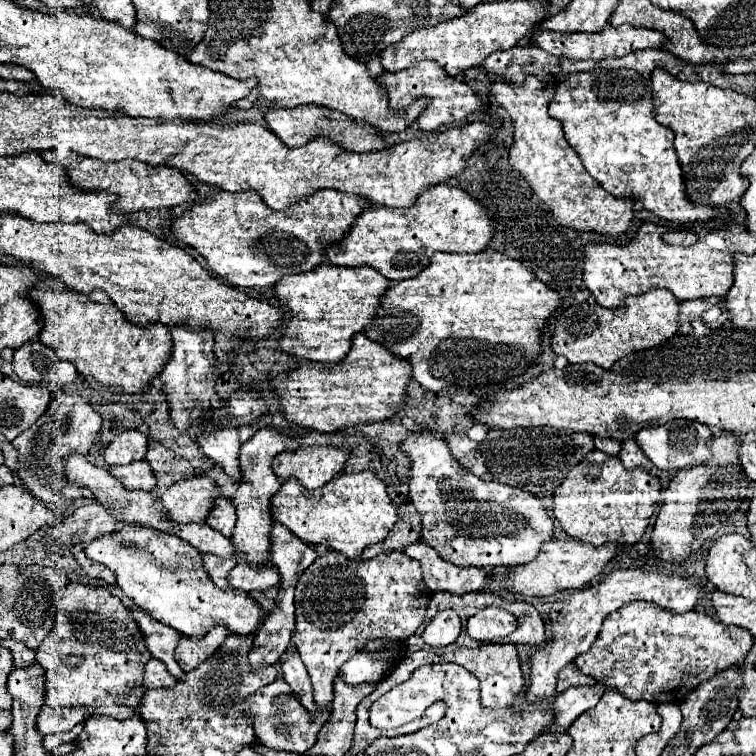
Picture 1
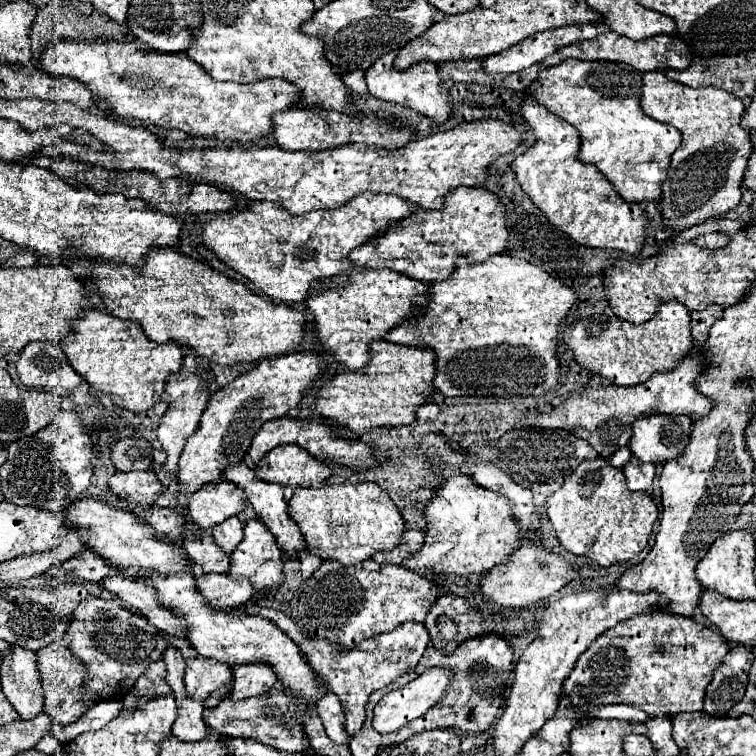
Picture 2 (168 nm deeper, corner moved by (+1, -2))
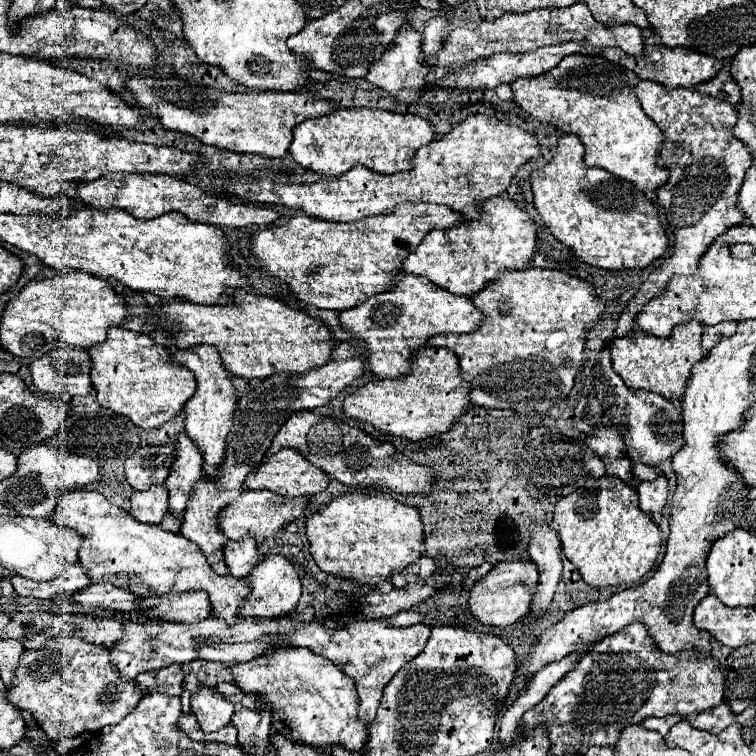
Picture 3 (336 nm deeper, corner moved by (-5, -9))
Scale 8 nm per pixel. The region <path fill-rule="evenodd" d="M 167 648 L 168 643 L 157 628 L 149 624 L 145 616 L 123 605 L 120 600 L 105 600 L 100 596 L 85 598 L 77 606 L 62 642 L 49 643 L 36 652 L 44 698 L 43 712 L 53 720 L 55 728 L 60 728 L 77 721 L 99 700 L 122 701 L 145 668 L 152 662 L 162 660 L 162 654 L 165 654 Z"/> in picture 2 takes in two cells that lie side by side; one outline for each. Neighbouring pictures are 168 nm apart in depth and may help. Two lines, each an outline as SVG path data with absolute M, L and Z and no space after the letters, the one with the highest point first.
M89 596L79 603L62 644L86 664L85 692L99 700L122 701L150 663L162 660L168 643L145 616L128 608L120 600Z
M52 642L37 652L37 669L43 691L43 712L53 720L55 728L65 727L75 722L88 709L93 708L99 699L87 695L84 686L86 664L70 653L62 642Z

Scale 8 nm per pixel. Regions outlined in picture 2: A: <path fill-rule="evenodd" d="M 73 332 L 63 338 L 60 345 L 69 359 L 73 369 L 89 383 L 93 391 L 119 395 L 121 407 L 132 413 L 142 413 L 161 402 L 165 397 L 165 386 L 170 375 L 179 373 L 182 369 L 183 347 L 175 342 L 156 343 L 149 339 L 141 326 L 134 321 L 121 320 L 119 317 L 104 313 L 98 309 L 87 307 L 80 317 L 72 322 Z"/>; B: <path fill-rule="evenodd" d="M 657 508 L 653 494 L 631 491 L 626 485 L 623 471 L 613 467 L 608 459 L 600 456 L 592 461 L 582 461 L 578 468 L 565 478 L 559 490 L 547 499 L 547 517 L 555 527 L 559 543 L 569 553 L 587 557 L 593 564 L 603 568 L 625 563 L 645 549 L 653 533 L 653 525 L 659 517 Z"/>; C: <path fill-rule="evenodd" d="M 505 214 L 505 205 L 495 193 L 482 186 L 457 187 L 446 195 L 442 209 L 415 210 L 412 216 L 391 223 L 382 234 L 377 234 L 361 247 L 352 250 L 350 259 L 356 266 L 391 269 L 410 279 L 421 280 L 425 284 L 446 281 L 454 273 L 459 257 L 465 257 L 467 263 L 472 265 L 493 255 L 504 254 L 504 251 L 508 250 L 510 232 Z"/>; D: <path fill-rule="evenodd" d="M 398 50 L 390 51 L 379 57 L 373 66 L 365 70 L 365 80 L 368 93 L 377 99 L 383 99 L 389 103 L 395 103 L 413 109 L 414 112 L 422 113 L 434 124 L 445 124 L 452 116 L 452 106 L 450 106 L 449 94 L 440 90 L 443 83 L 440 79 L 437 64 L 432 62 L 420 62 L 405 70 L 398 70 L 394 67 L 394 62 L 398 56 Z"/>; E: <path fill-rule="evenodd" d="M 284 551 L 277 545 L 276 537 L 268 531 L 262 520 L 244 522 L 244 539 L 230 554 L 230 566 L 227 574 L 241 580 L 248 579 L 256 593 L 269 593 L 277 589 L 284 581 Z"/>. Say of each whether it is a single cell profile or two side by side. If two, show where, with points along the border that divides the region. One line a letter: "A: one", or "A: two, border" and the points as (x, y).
A: one
B: one
C: one
D: one
E: one

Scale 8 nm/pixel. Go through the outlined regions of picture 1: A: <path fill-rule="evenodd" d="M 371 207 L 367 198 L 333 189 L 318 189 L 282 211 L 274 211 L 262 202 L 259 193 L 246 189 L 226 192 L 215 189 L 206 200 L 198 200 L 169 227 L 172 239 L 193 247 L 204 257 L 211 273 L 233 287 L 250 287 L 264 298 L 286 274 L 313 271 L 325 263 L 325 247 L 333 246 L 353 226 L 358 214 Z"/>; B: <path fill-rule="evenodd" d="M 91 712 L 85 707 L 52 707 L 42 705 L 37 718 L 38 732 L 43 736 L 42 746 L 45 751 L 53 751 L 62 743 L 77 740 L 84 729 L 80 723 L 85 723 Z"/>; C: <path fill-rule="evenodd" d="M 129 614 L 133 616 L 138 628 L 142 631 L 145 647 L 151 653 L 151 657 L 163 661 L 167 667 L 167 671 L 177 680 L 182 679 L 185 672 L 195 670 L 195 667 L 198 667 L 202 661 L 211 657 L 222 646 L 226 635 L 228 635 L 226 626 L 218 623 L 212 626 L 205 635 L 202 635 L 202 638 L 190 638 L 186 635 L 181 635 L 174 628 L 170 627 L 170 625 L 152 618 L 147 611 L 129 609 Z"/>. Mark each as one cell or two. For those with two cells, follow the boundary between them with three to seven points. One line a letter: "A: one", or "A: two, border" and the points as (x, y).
A: one
B: two, border (78, 725), (67, 731), (45, 734), (43, 736)
C: two, border (181, 635), (175, 646), (173, 656), (175, 662), (185, 671)

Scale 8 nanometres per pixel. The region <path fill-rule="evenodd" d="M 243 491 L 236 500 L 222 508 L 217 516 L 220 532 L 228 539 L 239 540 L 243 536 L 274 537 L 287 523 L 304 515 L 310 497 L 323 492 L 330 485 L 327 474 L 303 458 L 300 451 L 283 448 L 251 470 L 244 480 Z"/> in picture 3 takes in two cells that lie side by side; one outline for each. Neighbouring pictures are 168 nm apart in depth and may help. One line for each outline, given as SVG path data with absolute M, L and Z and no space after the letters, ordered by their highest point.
M283 448L262 461L258 468L251 470L244 480L244 485L250 490L267 490L289 498L311 497L323 492L330 485L327 474L303 458L300 451L293 448Z
M244 486L239 497L219 512L217 525L228 539L239 540L245 535L274 537L287 523L302 517L308 503L310 497L289 498L267 490L250 490Z

